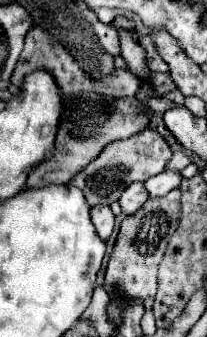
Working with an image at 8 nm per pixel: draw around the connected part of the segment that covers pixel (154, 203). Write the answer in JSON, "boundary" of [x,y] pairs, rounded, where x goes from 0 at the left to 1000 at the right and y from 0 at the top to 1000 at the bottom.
{"boundary":[[[831,561],[792,585],[715,591],[657,638],[609,644],[589,656],[502,816],[502,858],[522,869],[551,864],[609,881],[676,887],[754,875],[754,798],[773,786],[773,763],[792,751],[812,703],[850,685],[860,644],[870,644],[870,567]]]}

